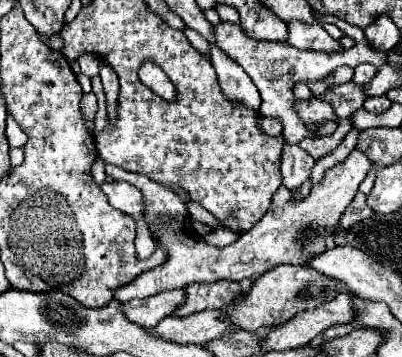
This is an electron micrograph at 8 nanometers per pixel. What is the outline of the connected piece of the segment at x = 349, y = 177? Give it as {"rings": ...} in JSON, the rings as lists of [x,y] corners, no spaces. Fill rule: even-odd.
{"rings":[[[353,150],[341,164],[327,170],[321,182],[313,184],[307,198],[301,200],[301,198],[297,198],[295,192],[281,186],[273,194],[269,210],[257,222],[255,228],[251,228],[249,232],[243,232],[239,236],[239,240],[233,242],[231,246],[215,248],[215,246],[207,246],[203,240],[199,240],[195,234],[191,234],[187,230],[189,214],[183,208],[185,204],[179,198],[179,194],[175,194],[171,188],[161,186],[159,182],[155,182],[143,174],[127,172],[119,166],[105,164],[105,170],[111,178],[131,182],[133,186],[137,186],[143,192],[143,196],[145,196],[145,220],[151,222],[151,218],[155,218],[157,224],[153,226],[153,230],[159,234],[159,242],[163,242],[163,248],[167,248],[167,252],[169,252],[169,258],[165,264],[161,264],[153,270],[141,272],[129,284],[119,286],[115,290],[113,298],[117,302],[127,302],[133,298],[149,298],[149,296],[165,292],[165,290],[185,288],[185,286],[195,284],[195,282],[215,282],[215,280],[239,282],[245,278],[265,274],[267,270],[271,270],[279,264],[293,264],[293,266],[309,264],[311,258],[315,258],[327,250],[325,238],[333,236],[339,230],[339,220],[341,220],[345,208],[349,206],[349,202],[355,198],[357,188],[359,188],[361,180],[367,176],[367,170],[371,166],[373,166],[373,162],[367,160],[365,154],[359,154],[359,150]],[[161,214],[163,216],[175,216],[175,222],[159,228]]]}

